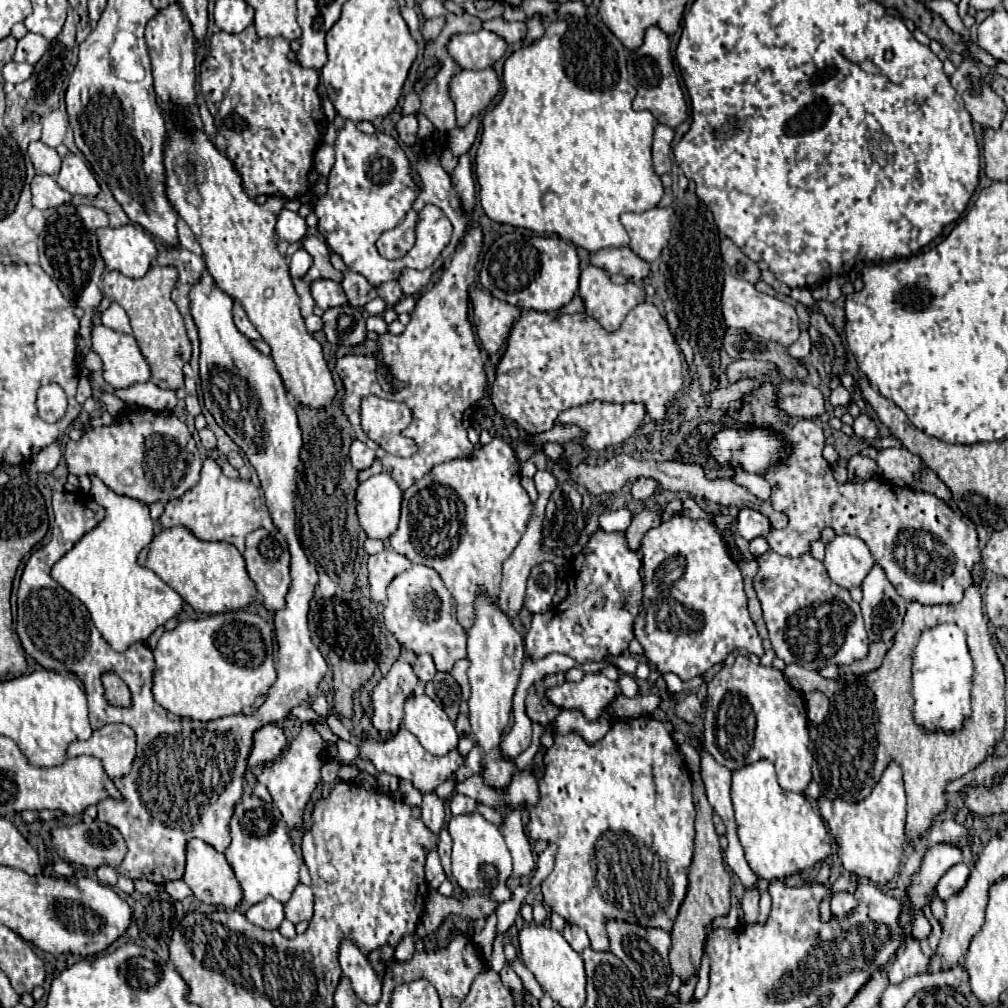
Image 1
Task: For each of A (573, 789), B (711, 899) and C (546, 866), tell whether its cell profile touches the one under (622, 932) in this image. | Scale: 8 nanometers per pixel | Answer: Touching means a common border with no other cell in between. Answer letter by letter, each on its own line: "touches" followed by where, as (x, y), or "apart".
A: touches (630, 923)
B: touches (668, 955)
C: apart

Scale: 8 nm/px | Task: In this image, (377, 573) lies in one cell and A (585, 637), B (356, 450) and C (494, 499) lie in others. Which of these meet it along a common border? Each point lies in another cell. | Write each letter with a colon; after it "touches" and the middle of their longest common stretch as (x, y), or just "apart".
A: apart
B: apart
C: touches (400, 553)

